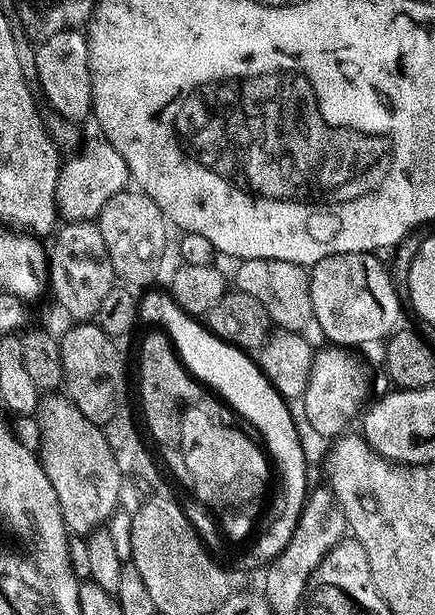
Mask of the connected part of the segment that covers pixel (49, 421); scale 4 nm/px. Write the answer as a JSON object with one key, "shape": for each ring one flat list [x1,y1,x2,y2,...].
{"shape":[[46,394,39,399,38,448,36,455,60,506,62,523,74,534,88,534,97,526,109,521,119,507,118,495,122,492,122,472,118,469,119,457,112,454,105,431,88,422,70,397,65,394]]}

